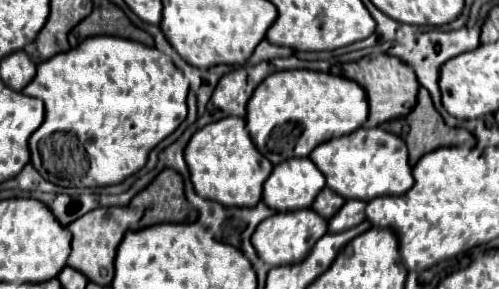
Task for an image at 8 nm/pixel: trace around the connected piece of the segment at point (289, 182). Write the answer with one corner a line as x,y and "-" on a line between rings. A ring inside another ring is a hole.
291,158
273,168
263,186
263,202
275,212
311,208
323,188
325,176
309,158

